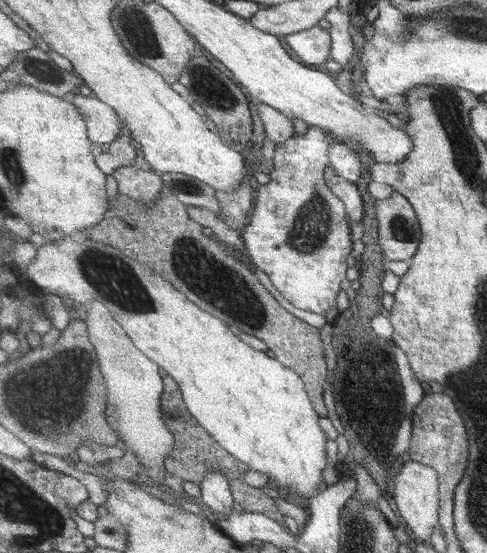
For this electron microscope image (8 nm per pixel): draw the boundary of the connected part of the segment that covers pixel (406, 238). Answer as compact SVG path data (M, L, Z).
M395 191L391 198L378 200L377 217L385 258L406 261L415 257L422 242L422 225L408 197Z

